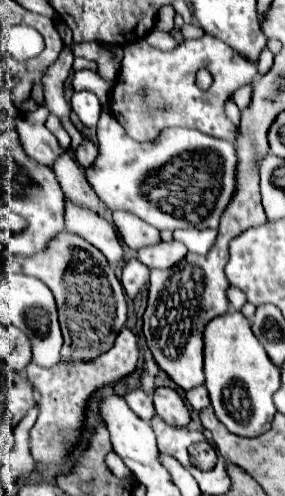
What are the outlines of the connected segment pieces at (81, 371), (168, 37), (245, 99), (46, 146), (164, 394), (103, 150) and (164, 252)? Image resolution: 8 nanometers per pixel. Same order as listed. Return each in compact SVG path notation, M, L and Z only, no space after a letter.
M122 328L116 344L98 356L96 360L88 360L88 364L64 364L58 362L52 367L43 368L33 362L26 366L28 380L40 394L39 414L32 430L29 432L30 454L36 463L50 464L66 458L70 446L76 444L76 436L80 432L82 412L86 400L98 386L112 384L130 372L134 372L138 362L138 338L129 328Z
M153 28L148 32L145 38L150 46L160 48L161 50L172 50L177 46L177 41L169 32L163 32L157 28Z
M248 84L248 86L242 86L242 88L234 94L234 102L238 104L238 108L246 110L246 108L250 106L250 102L252 102L252 86L250 86L250 84Z
M43 101L36 110L16 119L16 130L24 152L36 162L50 166L54 158L64 150L60 148L54 134L46 128L45 121L48 115L48 109Z
M156 388L154 392L156 414L170 426L186 426L190 422L190 410L182 396L172 388Z
M108 108L102 110L98 120L98 158L86 170L86 178L100 200L110 210L128 210L140 220L152 224L158 230L178 228L218 228L218 220L224 208L230 204L236 192L236 168L238 156L236 146L228 140L218 140L198 130L188 128L166 128L154 142L134 142L126 136L124 128L116 122Z
M172 240L172 242L160 242L156 246L146 246L138 250L138 260L146 264L148 268L172 268L172 264L178 264L188 250L184 244Z

